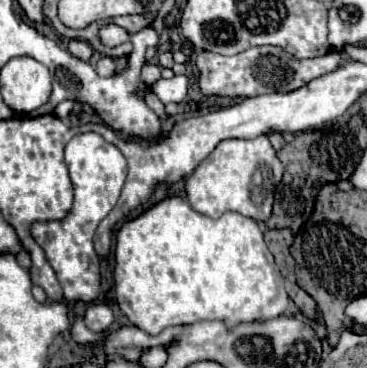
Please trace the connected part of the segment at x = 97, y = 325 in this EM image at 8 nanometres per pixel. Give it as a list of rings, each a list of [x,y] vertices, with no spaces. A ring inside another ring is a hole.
[[[90,305],[86,309],[86,325],[88,329],[102,333],[112,325],[114,317],[112,317],[112,309],[108,305]]]

